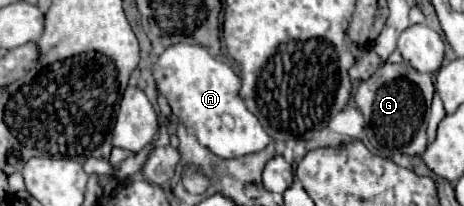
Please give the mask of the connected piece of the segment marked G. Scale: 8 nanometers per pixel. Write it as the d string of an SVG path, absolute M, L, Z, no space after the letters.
M385 62L369 80L359 84L355 102L365 118L365 134L379 156L391 156L397 150L409 156L421 156L425 152L431 98L431 74L421 74L407 64Z

